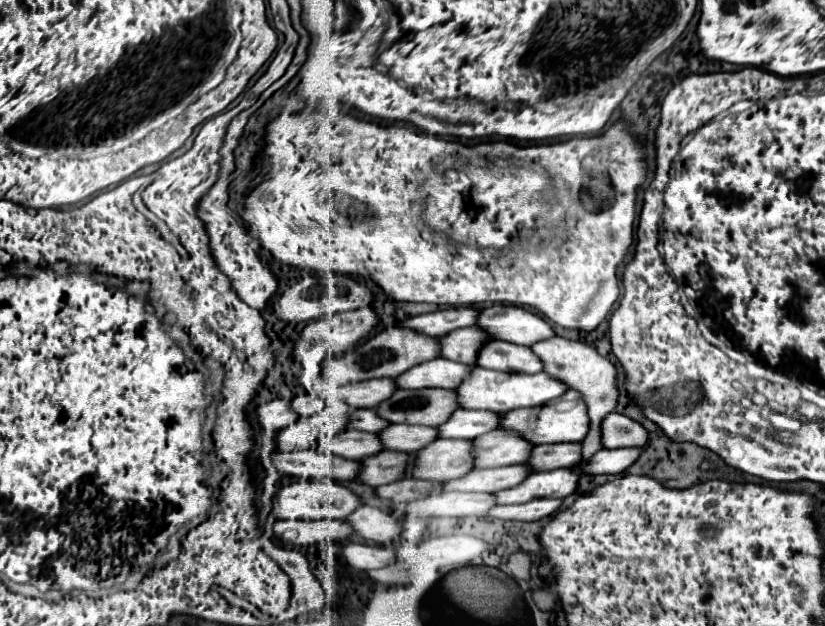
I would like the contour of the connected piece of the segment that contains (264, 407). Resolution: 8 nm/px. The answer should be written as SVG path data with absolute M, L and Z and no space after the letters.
M272 399L268 403L258 405L254 409L254 417L256 417L256 423L266 431L282 429L298 419L298 415L288 407L288 403L284 399Z

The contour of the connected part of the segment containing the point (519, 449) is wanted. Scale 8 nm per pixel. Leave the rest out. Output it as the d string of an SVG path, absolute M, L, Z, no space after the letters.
M500 429L490 431L488 435L478 435L472 445L472 459L476 459L474 469L526 463L534 447L532 443L524 443L520 435Z

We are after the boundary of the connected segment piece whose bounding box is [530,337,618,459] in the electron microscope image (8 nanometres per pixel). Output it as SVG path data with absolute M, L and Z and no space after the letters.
M552 337L552 339L538 341L530 349L544 363L546 375L560 379L568 389L576 389L584 397L584 403L588 407L590 425L588 425L588 435L582 439L582 457L584 459L592 457L596 451L602 449L602 445L600 445L600 421L604 419L604 415L612 413L614 405L616 405L616 397L618 397L616 367L606 357L600 357L594 347L580 343L580 341L564 339L564 337Z

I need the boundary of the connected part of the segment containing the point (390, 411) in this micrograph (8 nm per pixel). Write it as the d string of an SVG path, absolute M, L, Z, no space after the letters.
M400 389L392 393L390 399L374 407L376 415L388 423L408 423L408 425L430 425L436 427L456 411L456 393L452 389Z

